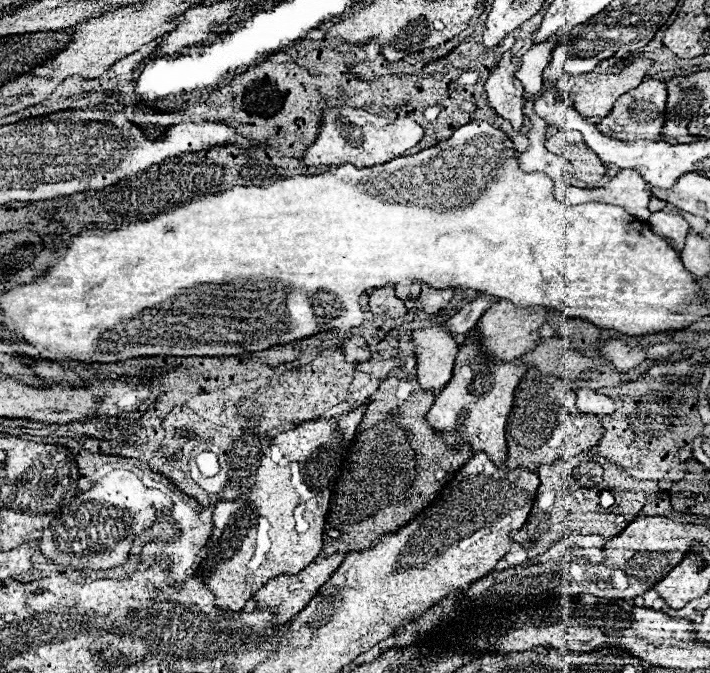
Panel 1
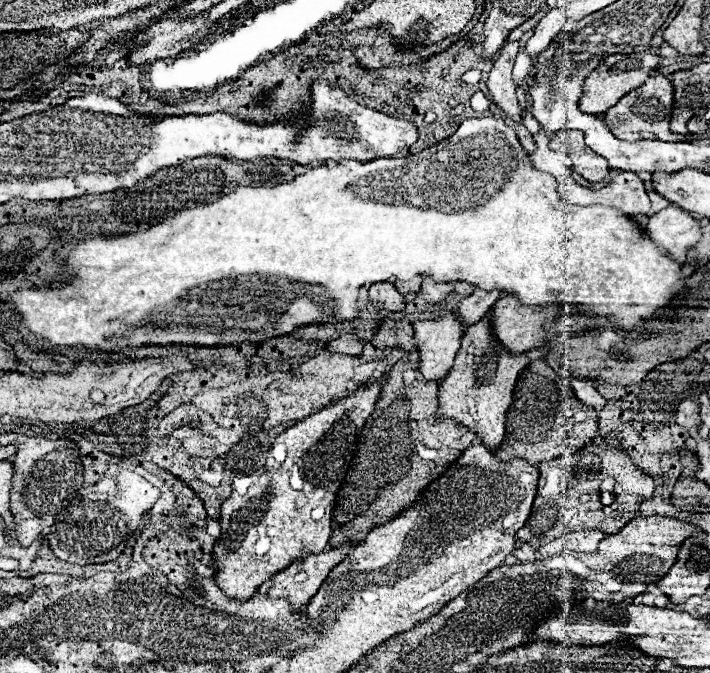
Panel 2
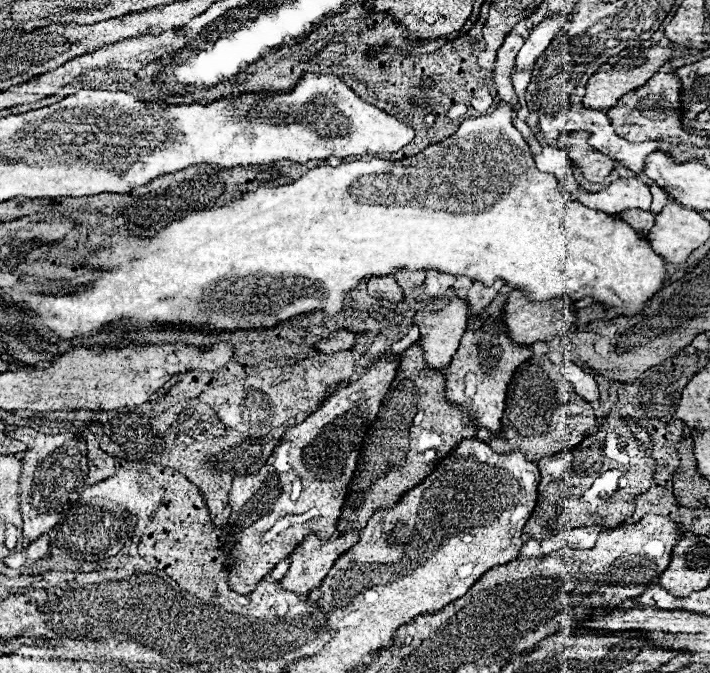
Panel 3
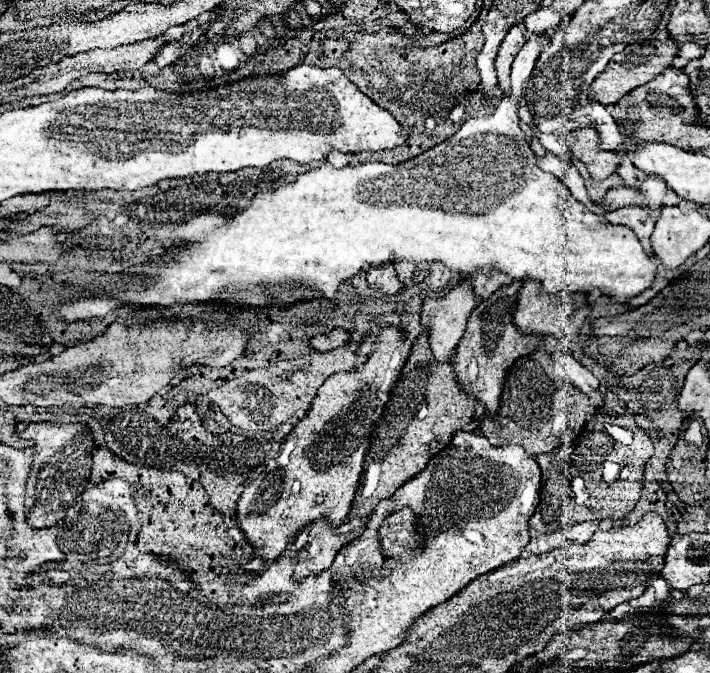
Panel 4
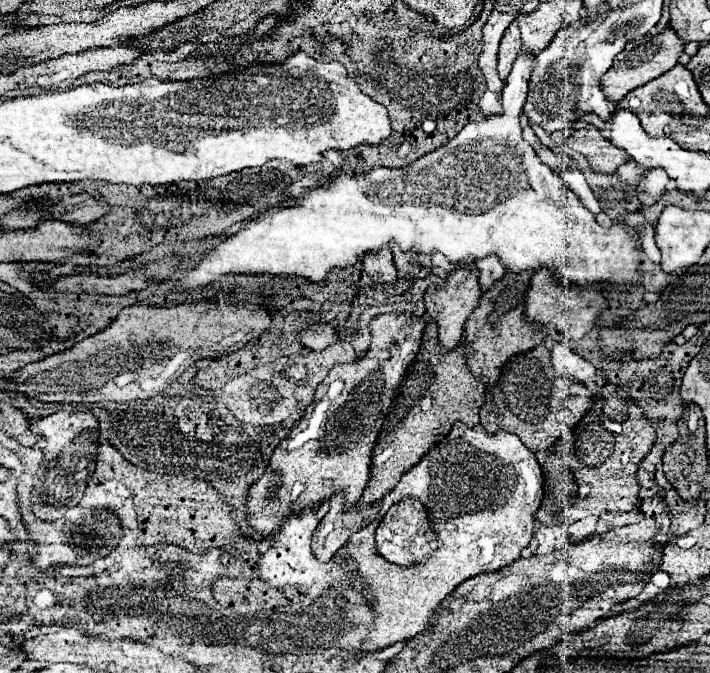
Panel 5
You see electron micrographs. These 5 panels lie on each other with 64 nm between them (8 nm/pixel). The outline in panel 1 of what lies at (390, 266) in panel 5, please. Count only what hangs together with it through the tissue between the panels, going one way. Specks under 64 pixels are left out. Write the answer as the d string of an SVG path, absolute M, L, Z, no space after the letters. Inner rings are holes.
M392 286L374 288L370 294L370 310L384 318L398 318L406 314L404 302L394 294Z

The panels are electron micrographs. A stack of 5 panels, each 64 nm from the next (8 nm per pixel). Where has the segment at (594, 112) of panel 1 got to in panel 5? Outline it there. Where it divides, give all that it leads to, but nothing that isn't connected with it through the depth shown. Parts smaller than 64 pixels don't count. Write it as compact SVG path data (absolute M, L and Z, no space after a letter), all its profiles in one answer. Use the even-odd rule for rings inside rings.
M666 28L658 36L650 34L642 40L628 42L626 48L616 56L612 68L602 76L602 90L604 90L606 98L610 102L618 102L630 90L638 88L638 86L644 86L646 82L662 76L666 70L672 70L678 64L678 58L684 54L684 44L686 44L686 40L682 40L672 28Z

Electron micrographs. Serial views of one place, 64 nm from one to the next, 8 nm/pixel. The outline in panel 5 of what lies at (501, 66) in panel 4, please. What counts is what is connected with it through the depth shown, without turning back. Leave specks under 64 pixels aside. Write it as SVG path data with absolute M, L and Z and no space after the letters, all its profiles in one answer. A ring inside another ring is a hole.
M516 18L504 32L502 36L502 42L500 42L500 52L498 52L498 74L502 80L506 80L506 76L510 74L512 70L512 64L520 52L520 46L522 46L522 38L520 38L520 32L518 32L518 24L520 24L520 18Z

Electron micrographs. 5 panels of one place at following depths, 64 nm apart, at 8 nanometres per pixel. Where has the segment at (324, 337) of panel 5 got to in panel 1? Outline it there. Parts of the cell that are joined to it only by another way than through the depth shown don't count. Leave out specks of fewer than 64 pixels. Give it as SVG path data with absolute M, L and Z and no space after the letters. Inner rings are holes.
M352 336L352 338L342 340L340 348L344 350L348 362L366 362L370 358L370 348L366 346L364 338L360 338L360 336Z

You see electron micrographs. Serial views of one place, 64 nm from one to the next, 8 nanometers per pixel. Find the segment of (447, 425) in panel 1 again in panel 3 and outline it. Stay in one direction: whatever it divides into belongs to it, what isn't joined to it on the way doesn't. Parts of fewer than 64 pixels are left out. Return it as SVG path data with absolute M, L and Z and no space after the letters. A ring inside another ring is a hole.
M500 292L478 316L472 316L468 320L468 328L460 340L460 348L456 350L446 370L448 400L468 410L474 410L470 412L470 418L474 420L474 424L486 426L492 434L500 432L500 418L504 410L506 390L514 370L532 356L532 346L514 344L508 336L508 330L504 324L506 300L508 300L508 294Z

